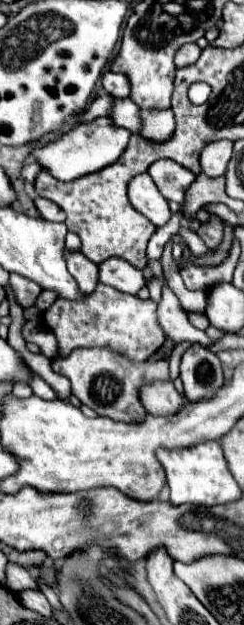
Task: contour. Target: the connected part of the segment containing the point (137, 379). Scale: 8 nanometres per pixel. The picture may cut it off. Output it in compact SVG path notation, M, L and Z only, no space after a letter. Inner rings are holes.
M77 348L65 358L53 358L51 368L71 380L71 392L81 400L81 404L89 406L99 416L121 422L143 420L145 410L139 402L139 388L143 384L151 380L169 380L169 362L159 360L155 364L133 364L131 360L125 360L125 356L117 356L117 352L109 352L105 348Z

